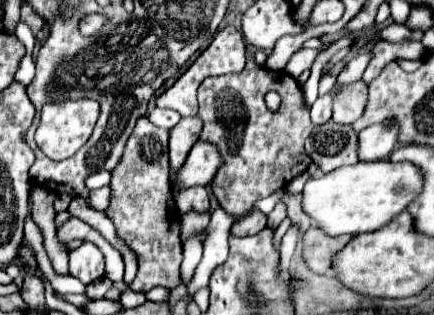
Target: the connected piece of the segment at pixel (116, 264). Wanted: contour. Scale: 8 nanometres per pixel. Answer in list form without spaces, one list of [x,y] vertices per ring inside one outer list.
[[[104,246],[100,248],[104,258],[106,258],[106,276],[112,280],[112,282],[120,282],[122,276],[124,276],[124,260],[122,260],[122,254],[112,248],[112,246]]]

